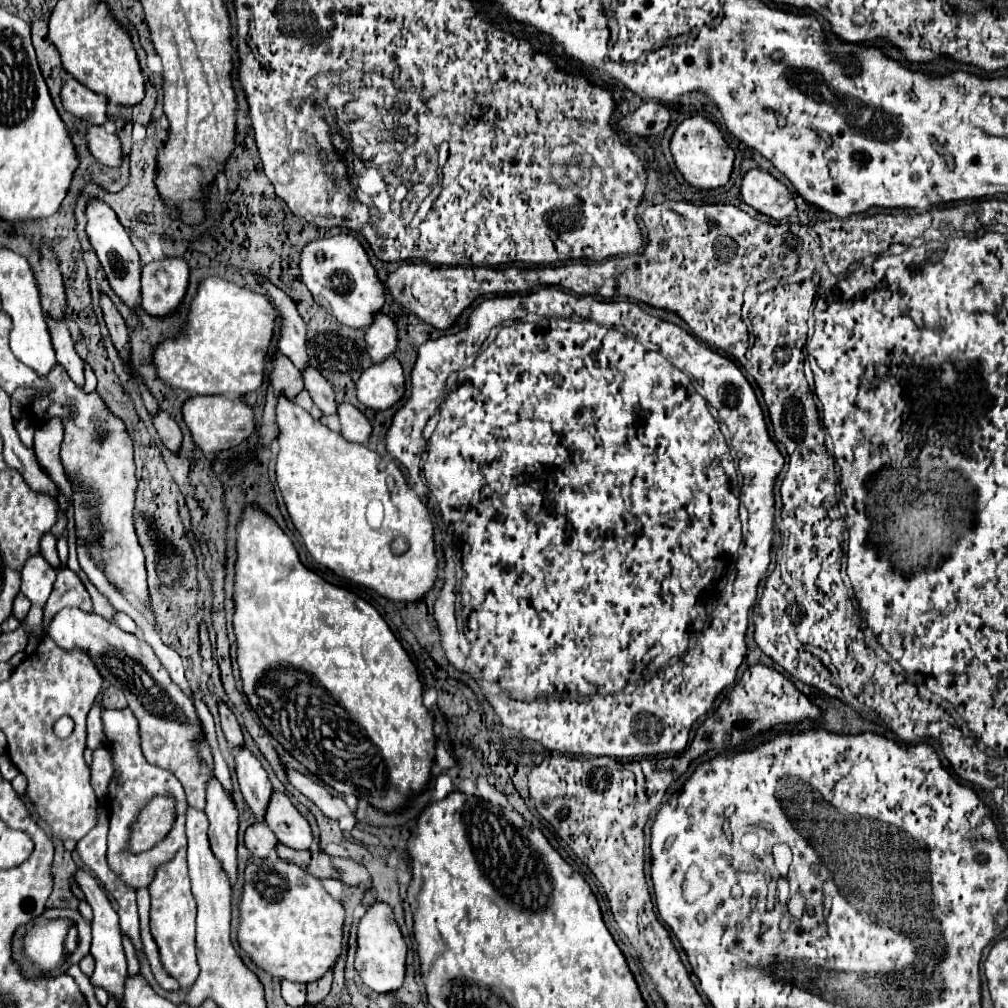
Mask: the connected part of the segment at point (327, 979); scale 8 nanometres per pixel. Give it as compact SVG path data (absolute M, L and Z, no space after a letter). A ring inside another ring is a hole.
M327 970L325 976L321 976L315 982L309 982L307 984L307 1000L309 1002L323 1000L329 994L329 990L331 990L331 980L333 980L333 970Z

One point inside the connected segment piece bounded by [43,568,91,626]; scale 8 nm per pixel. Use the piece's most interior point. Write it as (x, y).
(69, 590)

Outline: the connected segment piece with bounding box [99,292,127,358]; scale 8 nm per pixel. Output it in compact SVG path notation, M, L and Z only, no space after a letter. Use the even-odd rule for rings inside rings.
M101 292L101 296L99 296L99 304L103 310L103 318L105 318L105 324L109 328L111 340L113 340L115 348L119 350L119 356L123 358L123 356L127 356L127 324L105 292Z

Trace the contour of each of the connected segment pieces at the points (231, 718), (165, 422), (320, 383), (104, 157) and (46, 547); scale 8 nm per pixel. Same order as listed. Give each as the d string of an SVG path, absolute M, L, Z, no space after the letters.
M219 702L219 716L221 716L221 728L223 734L227 738L227 742L231 742L231 746L243 746L243 734L241 734L241 726L235 718L235 714L227 708L225 702Z
M157 414L157 416L153 418L153 426L155 426L155 430L157 430L161 442L163 442L169 450L177 452L179 446L181 446L181 438L183 438L179 426L177 426L167 414Z
M313 366L303 368L301 376L303 376L303 382L305 382L305 390L311 394L315 406L327 416L335 414L337 404L335 404L335 394L333 394L331 384Z
M89 126L87 128L87 148L105 166L117 168L121 164L121 142L115 134L105 132L103 126Z
M48 533L44 535L40 541L40 548L42 556L53 566L55 570L59 567L60 560L56 549L56 539Z

